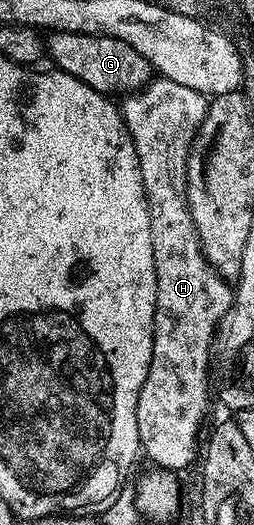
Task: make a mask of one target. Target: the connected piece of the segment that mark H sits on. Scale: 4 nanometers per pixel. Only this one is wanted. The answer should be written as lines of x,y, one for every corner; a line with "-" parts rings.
165,78
151,79
145,88
123,100
122,121
136,146
148,202
156,274
152,362
136,406
138,442
153,467
181,473
200,456
198,431
210,400
212,404
210,348
212,352
218,324
234,302
233,287
204,258
183,192
190,147
204,120
208,100
201,92

